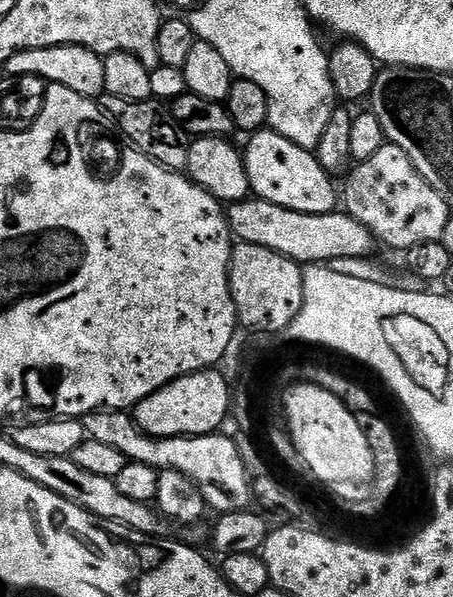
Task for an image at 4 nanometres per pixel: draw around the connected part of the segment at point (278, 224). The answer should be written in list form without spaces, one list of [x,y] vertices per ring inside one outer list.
[[[250,197],[228,204],[227,218],[230,236],[237,243],[263,245],[263,249],[283,253],[283,257],[302,265],[328,265],[340,259],[368,260],[375,248],[373,234],[341,209],[322,215],[295,213],[295,209],[283,209],[283,205]]]

